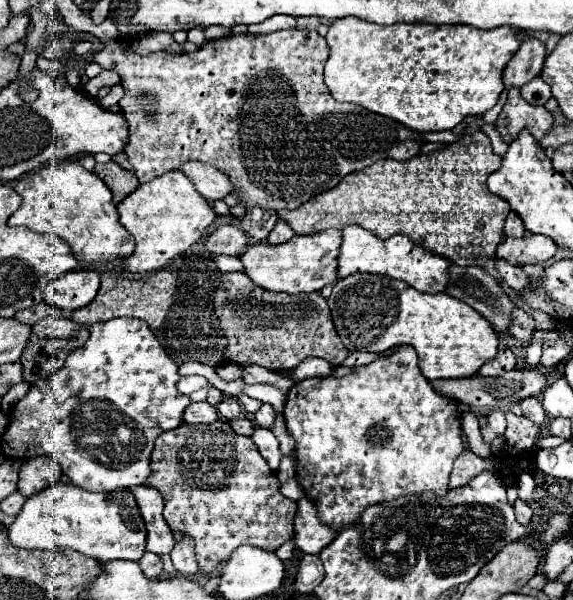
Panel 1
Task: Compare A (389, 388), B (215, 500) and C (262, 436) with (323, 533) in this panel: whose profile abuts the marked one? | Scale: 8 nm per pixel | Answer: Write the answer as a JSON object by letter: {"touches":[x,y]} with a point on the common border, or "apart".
{"A":{"touches":[319,516]},"B":{"touches":[293,520]},"C":"apart"}

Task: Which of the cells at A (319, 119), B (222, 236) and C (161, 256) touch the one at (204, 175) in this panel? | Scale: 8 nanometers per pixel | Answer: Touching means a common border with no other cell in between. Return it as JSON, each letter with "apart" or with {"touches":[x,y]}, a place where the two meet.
{"A":{"touches":[212,166]},"B":"apart","C":{"touches":[194,185]}}

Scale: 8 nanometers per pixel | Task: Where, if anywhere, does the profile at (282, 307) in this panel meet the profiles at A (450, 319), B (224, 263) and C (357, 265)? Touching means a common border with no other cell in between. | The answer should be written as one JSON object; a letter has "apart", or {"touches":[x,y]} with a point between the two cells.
{"A":{"touches":[334,327]},"B":{"touches":[232,271]},"C":"apart"}

